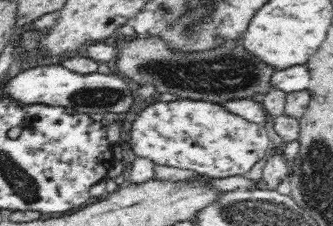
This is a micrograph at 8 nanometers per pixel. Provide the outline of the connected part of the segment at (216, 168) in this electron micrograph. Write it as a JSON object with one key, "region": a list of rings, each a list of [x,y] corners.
{"region":[[[180,98],[171,102],[158,101],[152,106],[146,106],[132,122],[130,141],[135,156],[148,158],[154,164],[193,170],[209,177],[226,178],[248,173],[256,162],[266,157],[270,136],[264,124],[248,122],[240,116],[230,114],[220,104]]]}

